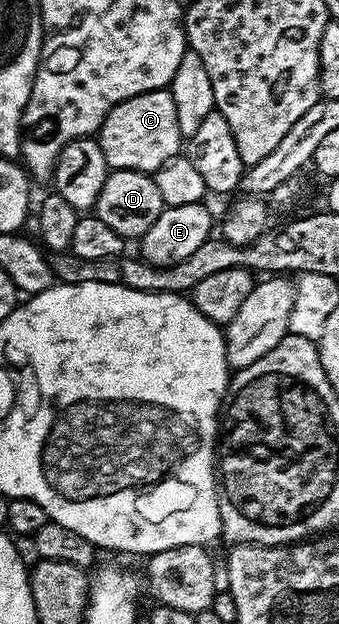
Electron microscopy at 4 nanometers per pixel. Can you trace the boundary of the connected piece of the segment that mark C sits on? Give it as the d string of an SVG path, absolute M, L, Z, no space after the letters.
M171 89L151 90L130 100L122 100L102 120L98 131L102 156L112 170L137 170L155 175L182 150L182 139L178 128L178 108L174 108Z

